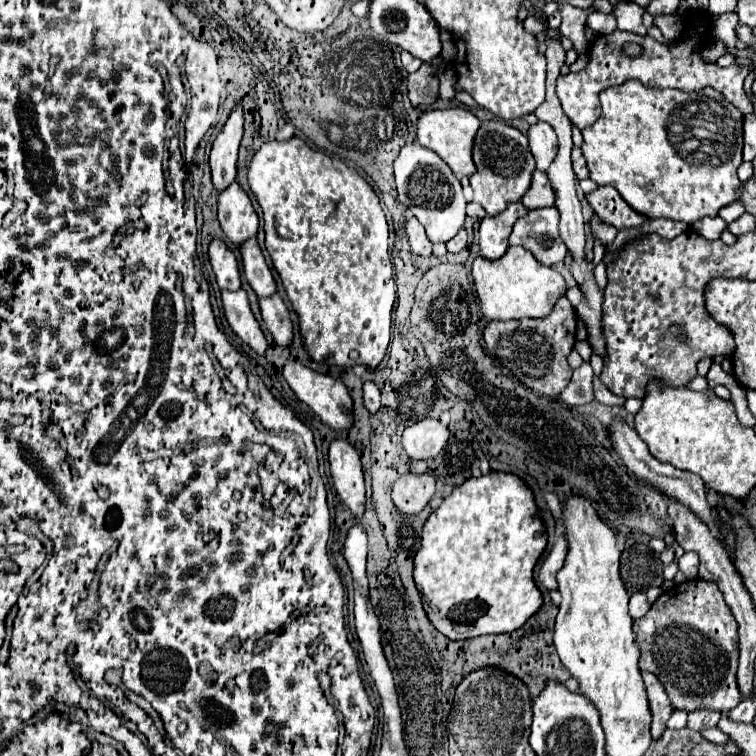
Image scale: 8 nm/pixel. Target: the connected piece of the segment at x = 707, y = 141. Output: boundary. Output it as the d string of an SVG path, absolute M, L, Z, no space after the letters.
M623 82L619 86L611 86L607 90L603 90L599 98L601 98L603 114L599 116L599 120L593 126L583 130L585 144L581 148L593 182L611 184L633 210L637 210L639 214L643 214L647 218L669 218L669 220L679 220L685 224L693 224L705 216L717 216L717 212L723 206L737 200L735 190L741 186L741 180L737 178L737 168L743 162L743 156L741 156L741 152L743 152L743 114L731 102L727 102L717 90L713 90L713 88L703 88L697 92L683 92L683 90L675 90L675 88L667 88L667 90L655 88L653 90L653 88L645 88L639 82Z

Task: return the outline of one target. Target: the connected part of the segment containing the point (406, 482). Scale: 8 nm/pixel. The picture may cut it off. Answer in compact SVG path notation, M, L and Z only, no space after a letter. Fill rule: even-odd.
M429 472L405 474L393 484L393 502L403 514L419 514L435 492L435 480Z

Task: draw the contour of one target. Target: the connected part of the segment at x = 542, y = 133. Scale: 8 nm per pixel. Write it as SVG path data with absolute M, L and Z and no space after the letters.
M537 122L529 128L527 136L531 154L537 160L537 170L545 172L551 166L557 152L557 134L547 122Z

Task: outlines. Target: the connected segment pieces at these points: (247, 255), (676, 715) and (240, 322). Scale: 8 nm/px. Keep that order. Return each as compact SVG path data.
M251 238L241 244L241 256L243 256L243 270L249 286L255 290L259 298L277 294L277 284L273 280L273 274L263 258L263 252L257 244L257 238Z
M673 710L671 718L667 720L667 728L679 730L679 728L685 728L685 724L687 724L687 712L683 712L683 710Z
M243 288L239 292L221 292L221 300L223 300L225 318L231 326L231 330L245 344L249 344L257 354L265 354L267 338L265 338L259 322L255 320L253 312L251 312L247 292Z

